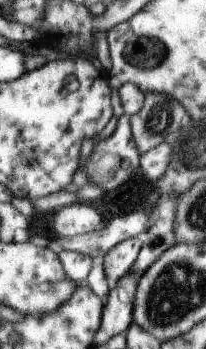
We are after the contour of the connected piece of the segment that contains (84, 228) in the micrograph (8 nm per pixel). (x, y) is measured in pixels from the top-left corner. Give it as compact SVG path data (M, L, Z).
M78 201L55 214L53 225L57 236L72 238L82 236L84 233L91 233L103 228L107 222L103 221L97 210L89 206L79 206Z

